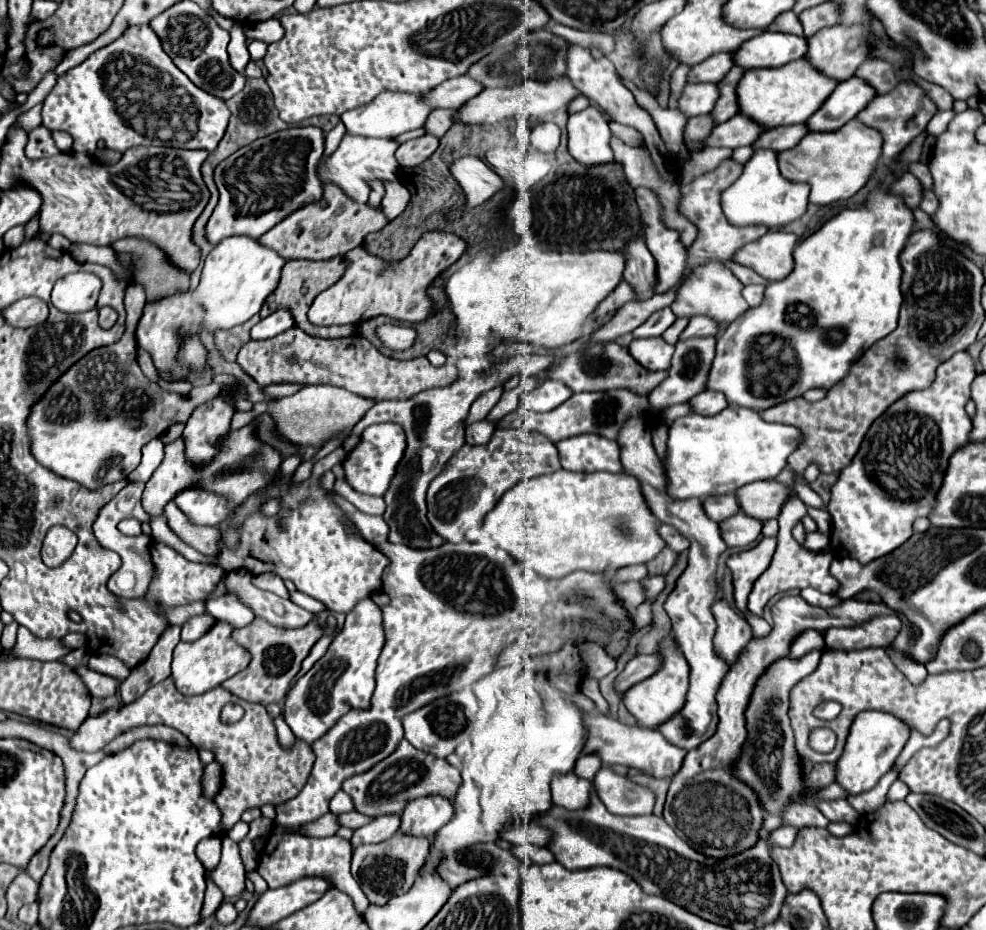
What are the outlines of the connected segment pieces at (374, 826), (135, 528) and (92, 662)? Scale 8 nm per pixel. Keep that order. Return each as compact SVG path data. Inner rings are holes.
M378 816L370 824L358 828L352 836L352 846L362 846L362 844L376 844L388 840L392 834L396 834L400 826L400 816Z
M126 518L126 520L122 520L122 522L118 524L118 530L120 530L122 534L126 534L126 536L140 536L140 534L142 534L142 526L140 526L140 522L138 522L136 518Z
M92 654L88 660L88 668L114 676L114 678L120 678L120 682L130 674L130 668L110 654Z

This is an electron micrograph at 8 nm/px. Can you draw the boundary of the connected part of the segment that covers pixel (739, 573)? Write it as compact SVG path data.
M764 536L754 548L742 550L738 554L732 554L728 558L728 568L734 574L734 598L736 608L744 614L748 604L748 594L752 592L752 586L756 578L770 566L770 560L776 550L776 538Z

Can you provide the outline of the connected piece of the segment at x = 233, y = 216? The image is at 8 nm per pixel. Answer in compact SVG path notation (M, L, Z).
M312 126L288 128L236 150L214 170L220 200L206 224L206 240L218 244L228 236L258 238L300 206L316 202L324 190L316 172L322 154L324 132Z

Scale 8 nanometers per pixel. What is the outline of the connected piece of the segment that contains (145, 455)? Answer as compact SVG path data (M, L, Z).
M154 438L150 440L144 450L142 450L142 462L138 464L138 468L130 474L130 480L142 480L142 482L148 482L152 472L160 466L162 462L162 456L164 456L164 444L160 438Z

